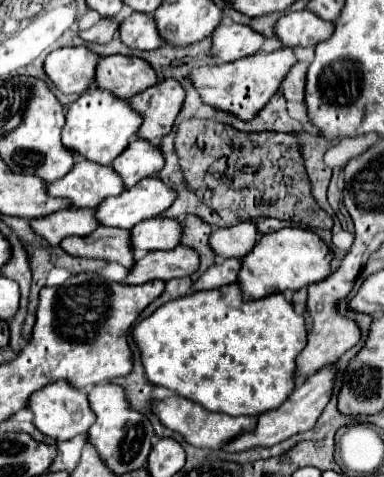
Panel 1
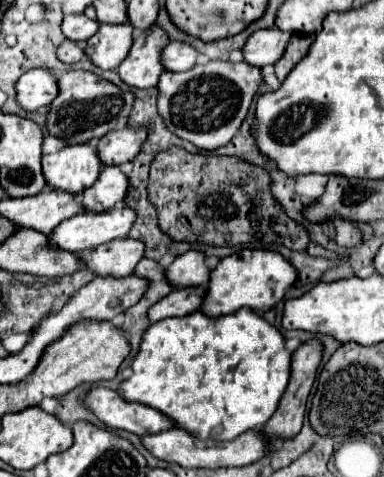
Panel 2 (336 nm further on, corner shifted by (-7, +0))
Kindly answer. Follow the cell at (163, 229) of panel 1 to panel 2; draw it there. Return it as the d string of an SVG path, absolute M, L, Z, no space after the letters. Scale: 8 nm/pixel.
M112 239L92 251L84 251L82 259L86 267L98 275L124 277L134 271L138 261L144 257L144 241L140 239Z

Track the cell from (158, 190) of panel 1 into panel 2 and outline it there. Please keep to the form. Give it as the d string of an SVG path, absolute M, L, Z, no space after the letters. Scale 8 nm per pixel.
M116 205L100 215L92 215L92 211L84 211L74 215L74 219L66 219L60 223L52 235L50 243L68 251L86 251L98 247L106 241L126 237L136 221L136 215L128 211L124 205Z

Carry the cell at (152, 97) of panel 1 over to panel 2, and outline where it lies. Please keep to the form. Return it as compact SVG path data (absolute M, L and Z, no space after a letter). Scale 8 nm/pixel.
M124 127L120 131L110 131L98 141L98 155L104 165L120 165L126 161L132 161L140 147L144 145L144 139L148 137L148 129L142 127Z

